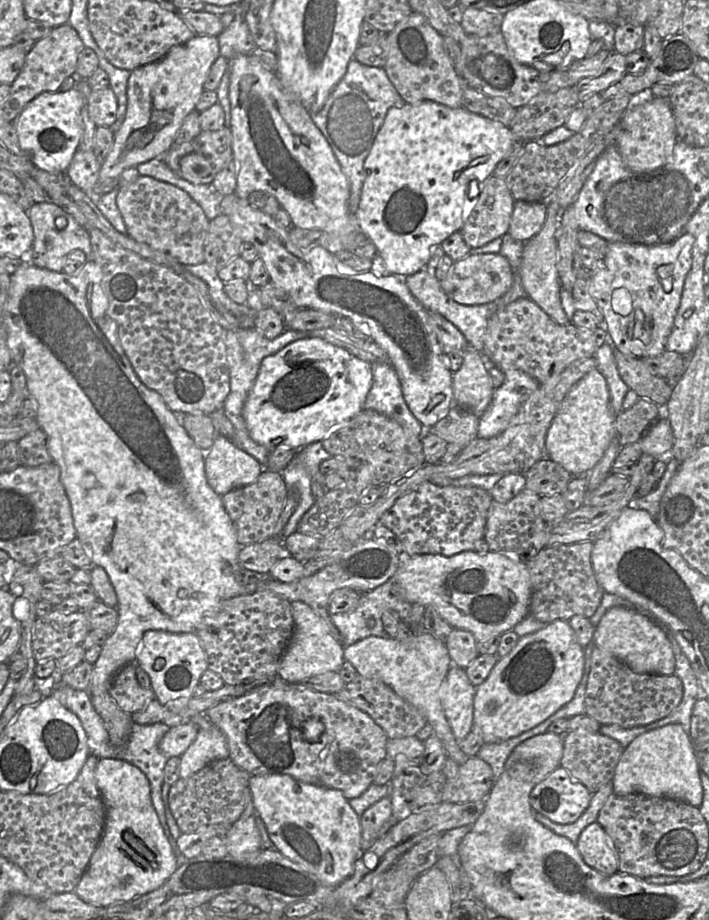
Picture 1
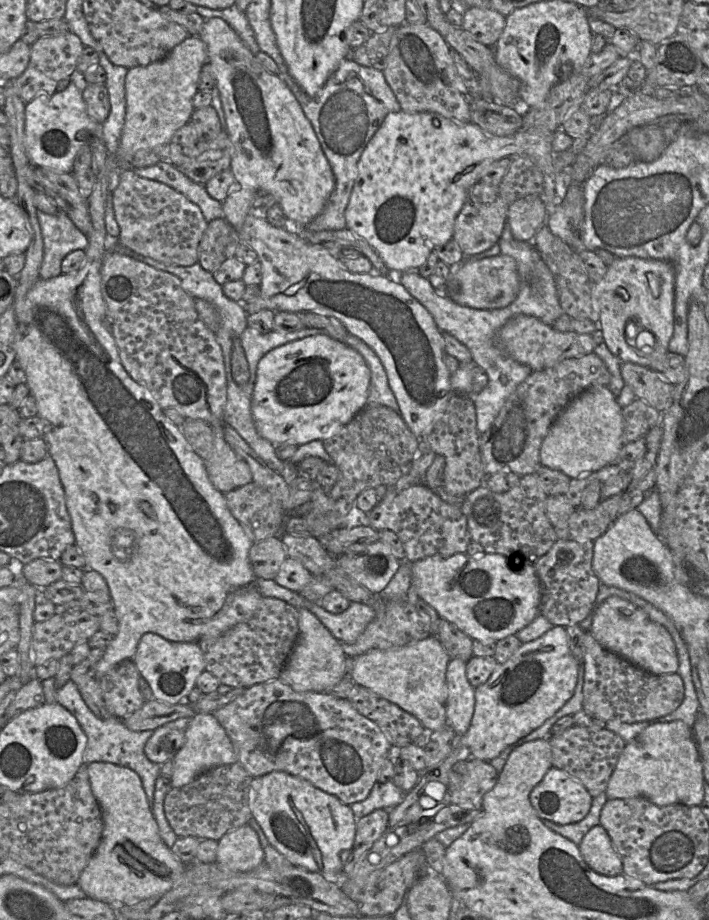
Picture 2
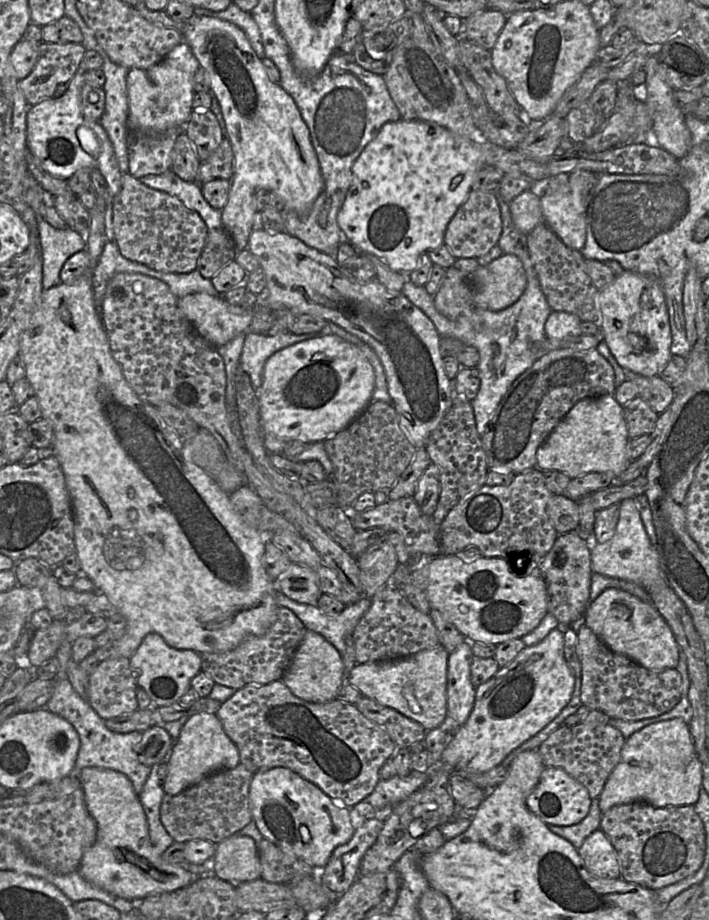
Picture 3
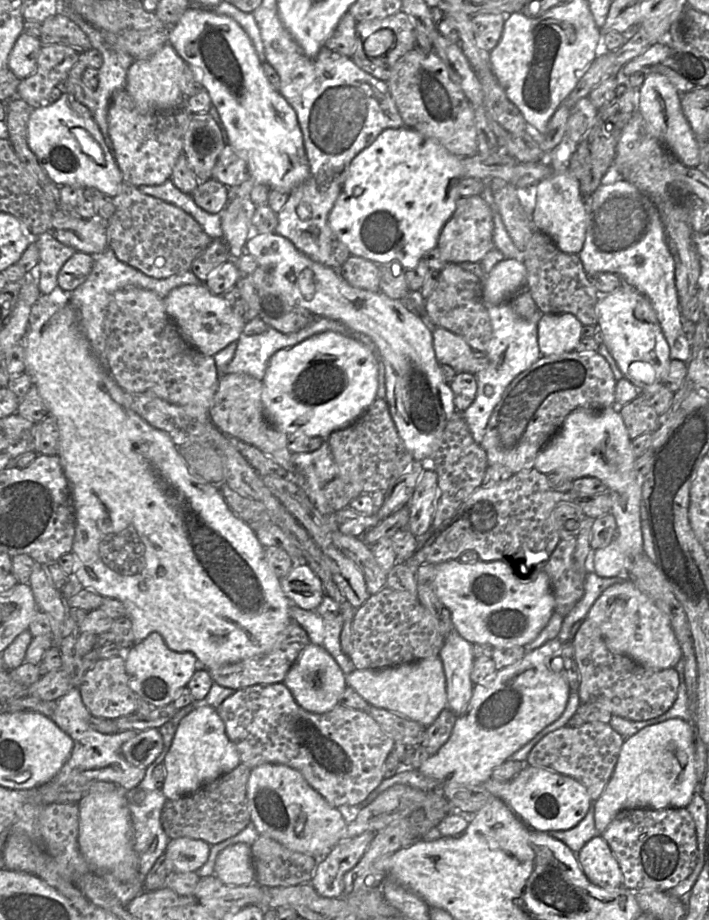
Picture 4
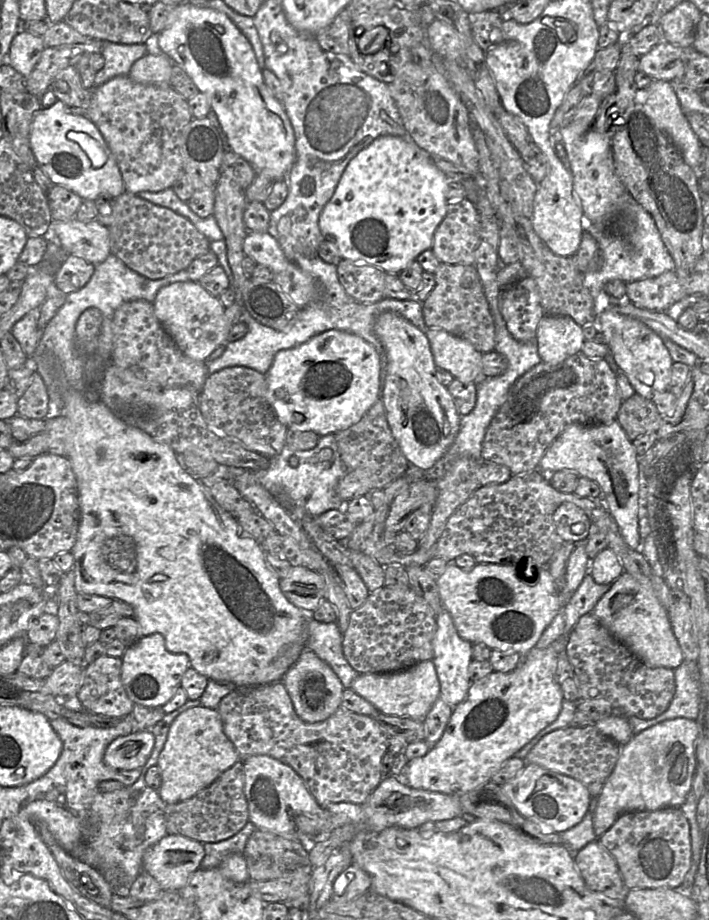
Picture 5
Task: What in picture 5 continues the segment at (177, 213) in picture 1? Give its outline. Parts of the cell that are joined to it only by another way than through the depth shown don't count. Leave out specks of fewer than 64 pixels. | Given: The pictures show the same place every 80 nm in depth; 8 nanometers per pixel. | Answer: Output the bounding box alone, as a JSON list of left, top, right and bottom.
[107,191,210,280]

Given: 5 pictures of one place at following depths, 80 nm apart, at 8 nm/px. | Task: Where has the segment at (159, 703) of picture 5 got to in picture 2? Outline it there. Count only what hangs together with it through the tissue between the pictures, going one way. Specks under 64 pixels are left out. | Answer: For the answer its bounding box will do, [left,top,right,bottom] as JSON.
[132,632,205,704]

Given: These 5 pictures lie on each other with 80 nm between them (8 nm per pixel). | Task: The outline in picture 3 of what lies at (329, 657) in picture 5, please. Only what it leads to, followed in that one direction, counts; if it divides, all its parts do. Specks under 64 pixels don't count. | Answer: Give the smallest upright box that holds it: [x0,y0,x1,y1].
[275,588,371,654]

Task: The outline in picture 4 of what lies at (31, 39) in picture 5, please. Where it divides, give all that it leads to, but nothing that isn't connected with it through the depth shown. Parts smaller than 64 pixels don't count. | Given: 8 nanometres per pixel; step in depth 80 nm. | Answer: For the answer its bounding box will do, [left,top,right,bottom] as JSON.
[8,33,42,80]

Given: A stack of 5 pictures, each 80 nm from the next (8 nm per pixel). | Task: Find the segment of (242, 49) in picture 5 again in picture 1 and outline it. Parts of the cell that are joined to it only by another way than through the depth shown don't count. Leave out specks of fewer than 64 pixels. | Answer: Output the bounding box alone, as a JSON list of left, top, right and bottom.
[229,54,357,234]

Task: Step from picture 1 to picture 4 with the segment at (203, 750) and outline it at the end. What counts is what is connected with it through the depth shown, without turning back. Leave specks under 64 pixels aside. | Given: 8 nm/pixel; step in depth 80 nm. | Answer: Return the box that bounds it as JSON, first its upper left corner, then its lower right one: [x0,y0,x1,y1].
[162,706,240,800]

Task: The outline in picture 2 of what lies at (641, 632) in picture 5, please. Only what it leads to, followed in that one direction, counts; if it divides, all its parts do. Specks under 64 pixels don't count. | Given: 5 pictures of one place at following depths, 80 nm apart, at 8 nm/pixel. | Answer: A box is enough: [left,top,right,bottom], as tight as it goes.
[590,596,677,675]

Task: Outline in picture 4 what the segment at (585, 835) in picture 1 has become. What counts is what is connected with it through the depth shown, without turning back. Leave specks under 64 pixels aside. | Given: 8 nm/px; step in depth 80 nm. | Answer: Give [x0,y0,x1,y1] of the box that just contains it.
[576,835,622,889]

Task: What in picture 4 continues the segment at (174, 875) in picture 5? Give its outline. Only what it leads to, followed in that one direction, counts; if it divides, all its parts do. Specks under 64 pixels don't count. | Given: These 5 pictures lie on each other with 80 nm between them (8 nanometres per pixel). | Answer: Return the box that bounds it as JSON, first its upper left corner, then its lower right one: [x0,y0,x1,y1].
[164,837,210,872]

